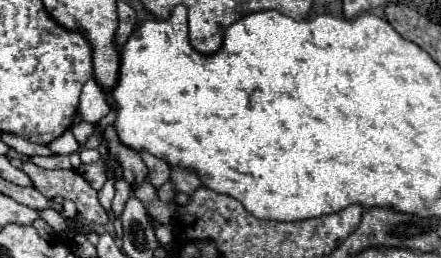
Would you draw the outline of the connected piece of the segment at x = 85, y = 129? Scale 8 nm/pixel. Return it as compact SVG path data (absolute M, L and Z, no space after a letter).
M80 122L80 124L72 126L70 130L72 130L72 134L74 134L74 137L79 144L85 144L90 136L92 136L92 134L96 132L96 128L98 128L98 124L90 124L90 122Z

